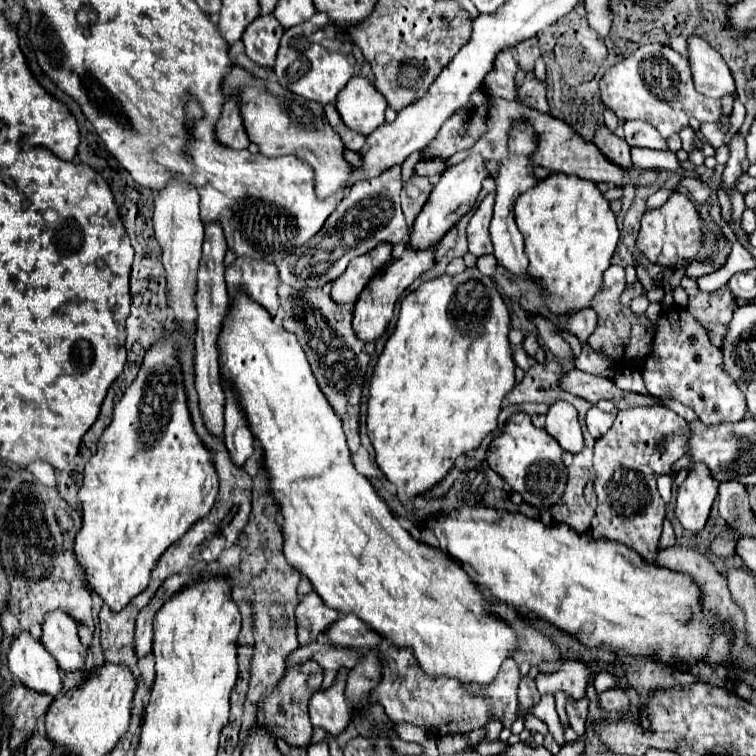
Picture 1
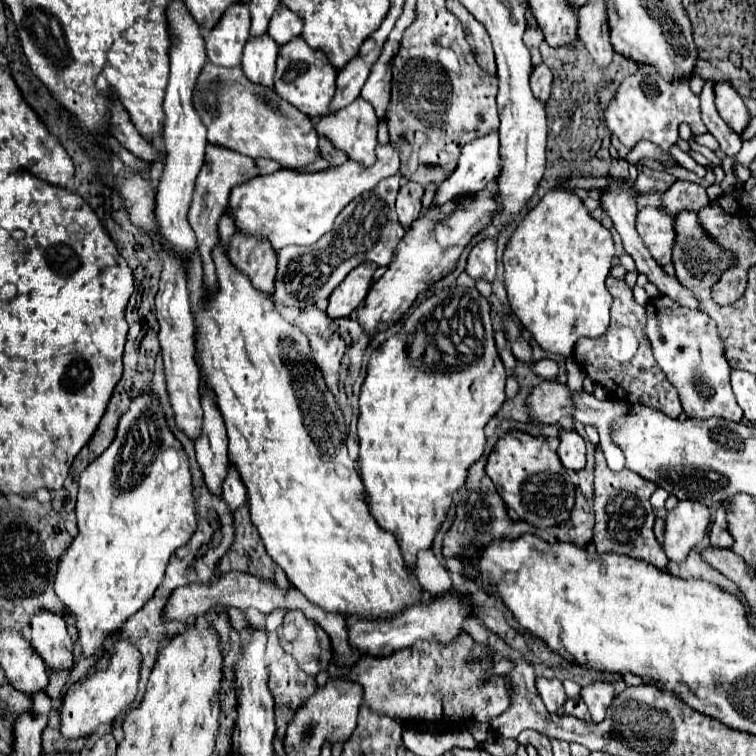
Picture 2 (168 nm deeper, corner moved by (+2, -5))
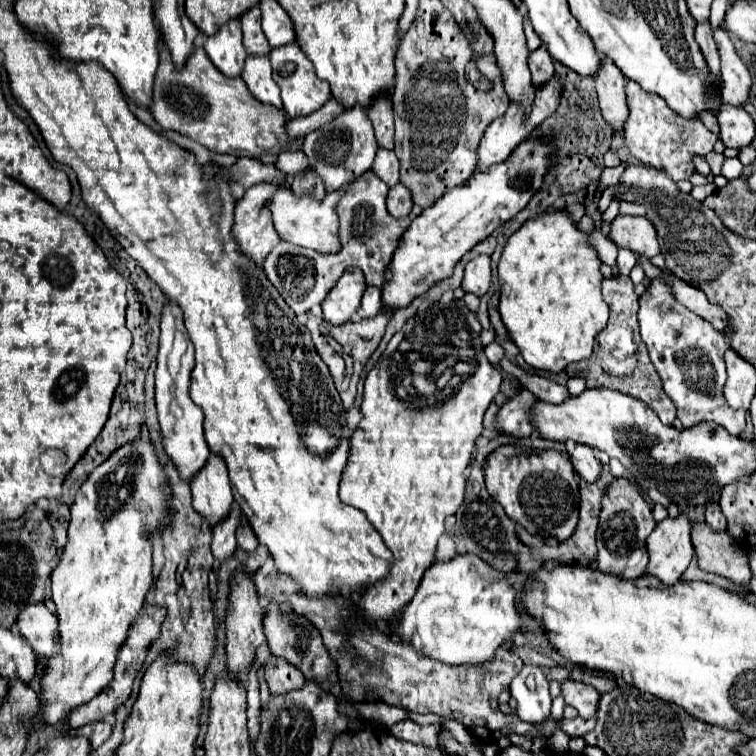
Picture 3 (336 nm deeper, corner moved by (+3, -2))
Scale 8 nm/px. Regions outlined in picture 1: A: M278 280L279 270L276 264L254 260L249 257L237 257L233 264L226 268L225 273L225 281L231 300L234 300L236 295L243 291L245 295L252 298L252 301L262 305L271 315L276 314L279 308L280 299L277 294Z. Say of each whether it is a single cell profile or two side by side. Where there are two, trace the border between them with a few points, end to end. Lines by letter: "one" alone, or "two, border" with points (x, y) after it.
A: one

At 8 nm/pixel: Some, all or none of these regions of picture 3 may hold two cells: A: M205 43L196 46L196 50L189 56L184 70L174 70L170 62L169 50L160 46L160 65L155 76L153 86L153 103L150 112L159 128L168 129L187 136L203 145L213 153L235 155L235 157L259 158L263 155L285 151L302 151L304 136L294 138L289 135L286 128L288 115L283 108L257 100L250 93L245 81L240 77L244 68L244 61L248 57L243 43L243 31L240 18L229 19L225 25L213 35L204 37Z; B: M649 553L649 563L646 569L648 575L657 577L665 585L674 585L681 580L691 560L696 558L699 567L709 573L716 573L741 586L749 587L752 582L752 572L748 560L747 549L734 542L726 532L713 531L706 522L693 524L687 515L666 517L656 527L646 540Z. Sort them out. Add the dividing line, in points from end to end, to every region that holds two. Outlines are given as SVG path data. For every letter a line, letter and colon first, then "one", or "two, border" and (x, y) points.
A: two, border (201, 44), (204, 53), (222, 72), (228, 76), (239, 76)
B: two, border (694, 524), (691, 528), (690, 539), (695, 557)

